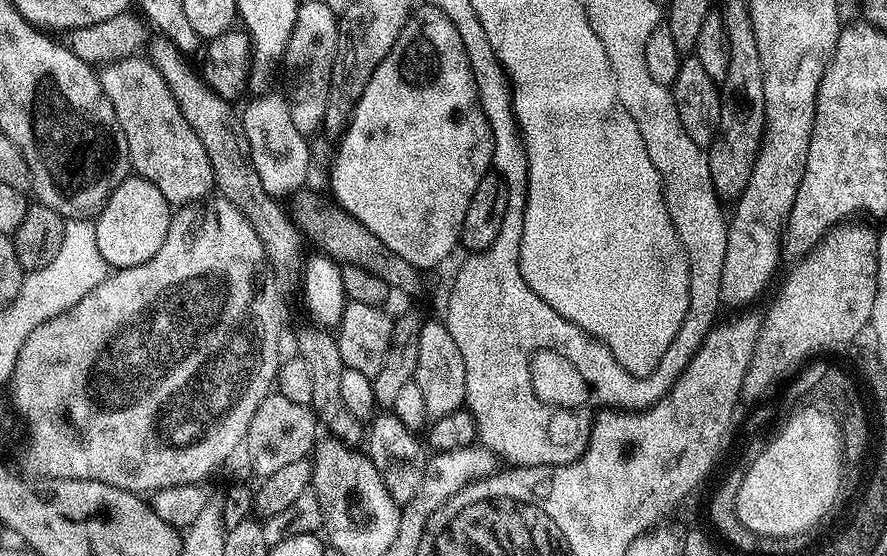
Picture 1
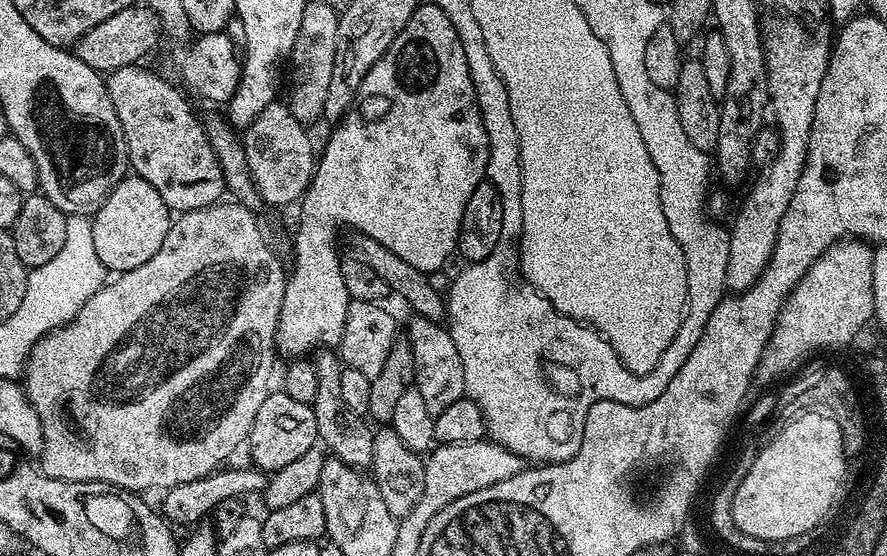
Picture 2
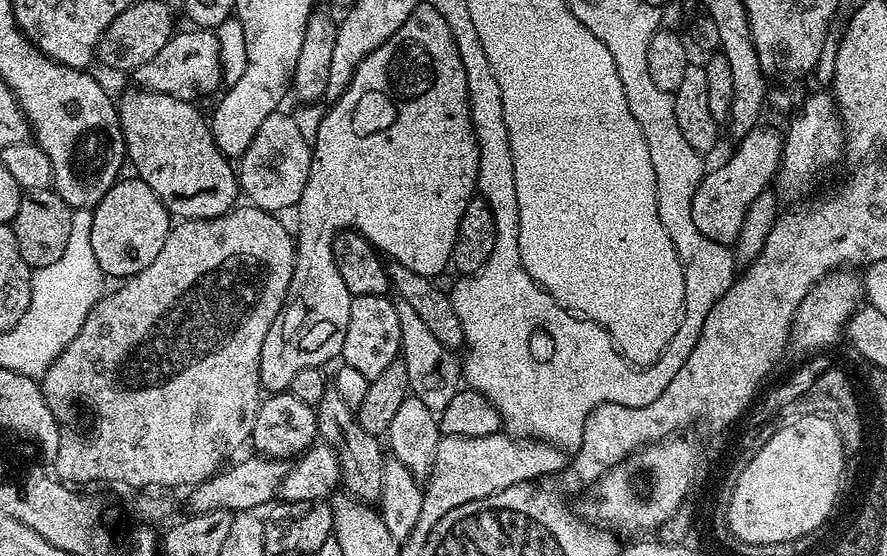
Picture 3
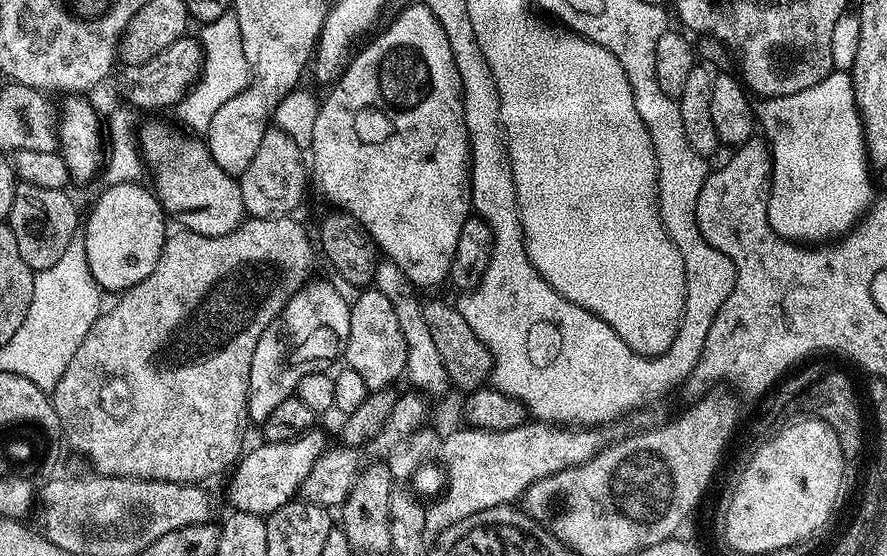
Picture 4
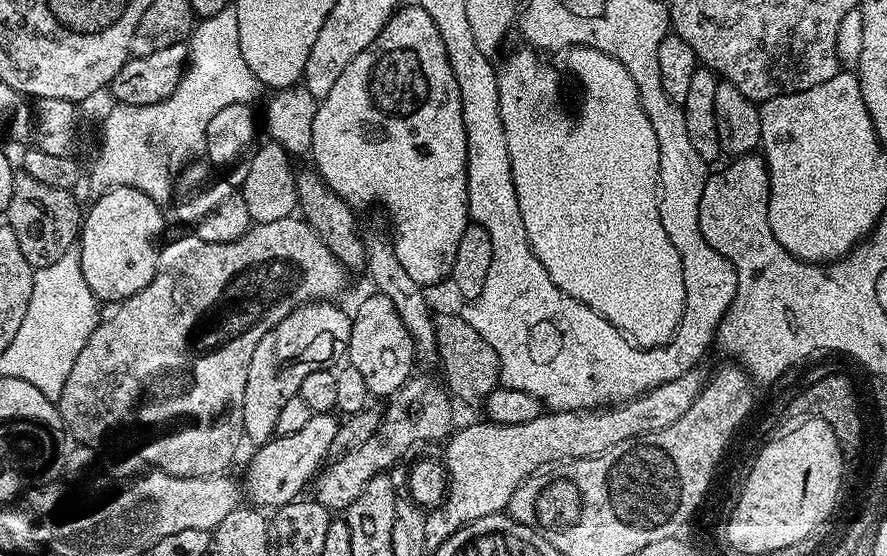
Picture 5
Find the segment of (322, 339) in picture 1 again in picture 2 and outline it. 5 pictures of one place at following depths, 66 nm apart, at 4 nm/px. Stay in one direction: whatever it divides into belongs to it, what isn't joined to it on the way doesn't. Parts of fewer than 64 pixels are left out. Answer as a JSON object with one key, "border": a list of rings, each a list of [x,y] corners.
{"border":[[[320,350],[315,353],[316,377],[318,391],[314,394],[311,404],[316,419],[316,434],[322,441],[323,447],[328,449],[337,459],[354,468],[367,469],[374,454],[373,429],[368,429],[369,421],[359,412],[352,412],[342,398],[342,370],[344,365],[337,353],[332,350]]]}

